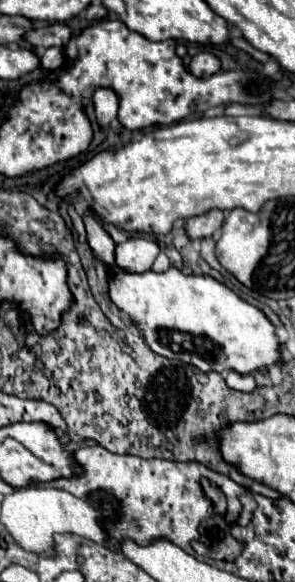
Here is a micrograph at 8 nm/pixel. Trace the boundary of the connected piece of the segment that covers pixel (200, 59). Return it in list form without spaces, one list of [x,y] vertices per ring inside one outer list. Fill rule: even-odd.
[[[199,53],[191,59],[189,63],[189,71],[195,75],[195,77],[211,77],[215,75],[217,71],[221,69],[221,63],[215,55],[211,53]]]

